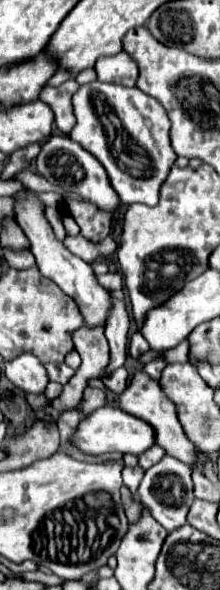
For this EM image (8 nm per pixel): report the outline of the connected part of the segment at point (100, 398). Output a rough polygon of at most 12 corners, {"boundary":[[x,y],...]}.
{"boundary":[[86,388],[82,398],[82,416],[105,406],[107,396],[102,390]]}

